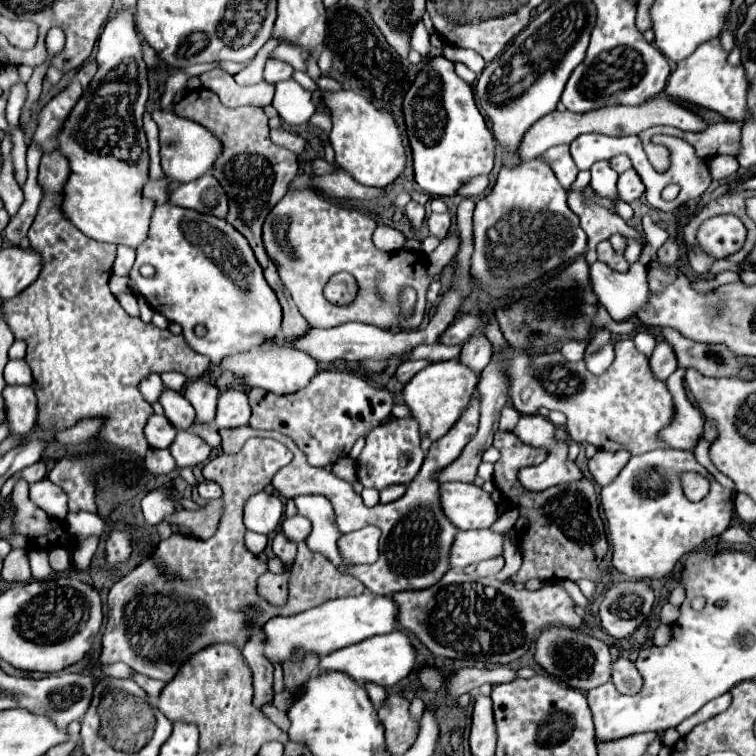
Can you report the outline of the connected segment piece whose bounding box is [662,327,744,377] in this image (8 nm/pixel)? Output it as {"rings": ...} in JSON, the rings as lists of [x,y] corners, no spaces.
{"rings":[[[664,327],[662,337],[674,349],[678,365],[684,369],[696,367],[702,375],[708,377],[736,377],[738,369],[744,367],[726,347],[690,341],[672,327]]]}

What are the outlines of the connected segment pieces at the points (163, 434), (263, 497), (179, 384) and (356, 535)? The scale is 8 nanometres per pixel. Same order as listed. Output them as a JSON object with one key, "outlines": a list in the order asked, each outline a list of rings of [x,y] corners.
{"outlines":[[[[152,415],[146,423],[144,433],[146,433],[150,447],[168,449],[176,437],[176,427],[172,427],[172,423],[168,423],[168,419],[164,419],[164,415]]],[[[262,491],[248,499],[244,507],[244,525],[248,531],[268,535],[278,527],[282,513],[284,513],[284,503],[280,501],[280,497]]],[[[172,371],[162,373],[162,381],[172,391],[182,391],[184,389],[184,383],[186,383],[186,379],[184,379],[182,373],[172,373]]],[[[367,526],[360,530],[342,535],[338,541],[338,549],[342,551],[342,559],[348,565],[358,563],[374,563],[372,554],[378,555],[381,531],[376,526]]]]}

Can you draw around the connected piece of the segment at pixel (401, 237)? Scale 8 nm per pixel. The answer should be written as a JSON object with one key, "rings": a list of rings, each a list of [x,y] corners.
{"rings":[[[380,223],[380,225],[376,227],[374,235],[372,235],[372,241],[374,241],[374,245],[376,245],[378,249],[392,253],[392,251],[398,251],[398,249],[404,247],[406,235],[404,235],[402,231],[398,231],[398,229],[390,227],[390,225]]]}

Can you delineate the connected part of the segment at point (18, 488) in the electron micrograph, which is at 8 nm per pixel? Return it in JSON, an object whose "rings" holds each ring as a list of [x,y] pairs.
{"rings":[[[18,477],[10,497],[16,507],[16,515],[14,515],[16,521],[12,521],[14,533],[18,535],[30,533],[31,537],[36,538],[50,533],[50,517],[48,520],[48,515],[30,501],[28,483],[22,477]]]}

